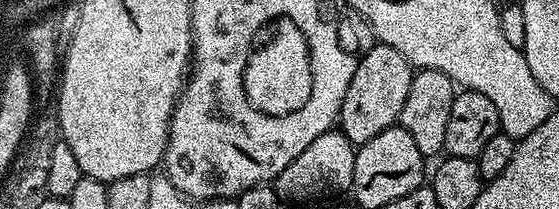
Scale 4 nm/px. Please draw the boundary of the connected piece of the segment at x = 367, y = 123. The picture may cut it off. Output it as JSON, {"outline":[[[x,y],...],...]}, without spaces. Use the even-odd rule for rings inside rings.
{"outline":[[[380,42],[374,44],[373,49],[367,55],[357,60],[357,69],[351,78],[351,86],[347,86],[347,94],[343,98],[339,117],[339,131],[354,146],[360,146],[367,143],[371,138],[375,138],[375,134],[394,127],[400,121],[403,102],[407,102],[407,90],[411,90],[414,71],[413,65],[407,62],[407,58],[403,58],[403,54],[399,54],[399,50]]]}

